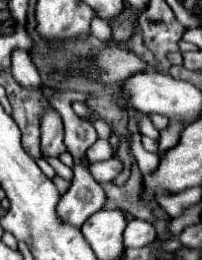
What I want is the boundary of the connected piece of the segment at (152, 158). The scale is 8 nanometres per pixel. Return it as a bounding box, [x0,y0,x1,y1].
[132,135,158,175]

